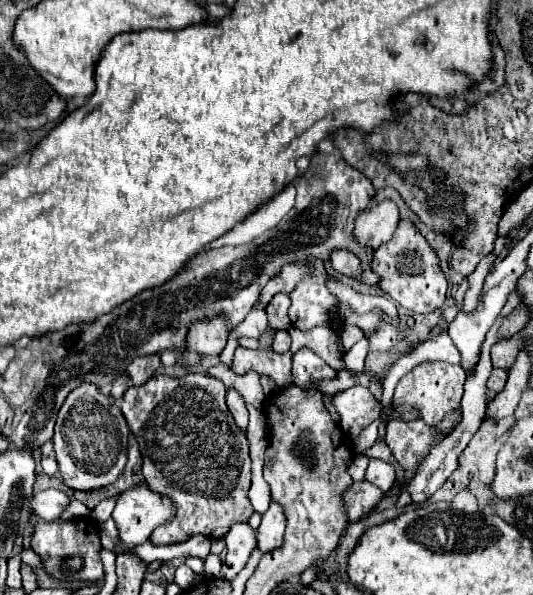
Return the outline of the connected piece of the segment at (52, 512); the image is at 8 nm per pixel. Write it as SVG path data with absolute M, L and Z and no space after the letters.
M48 488L48 490L34 494L32 500L28 502L28 508L32 514L42 516L44 520L60 520L62 512L70 506L70 502L72 502L72 498L66 492Z

